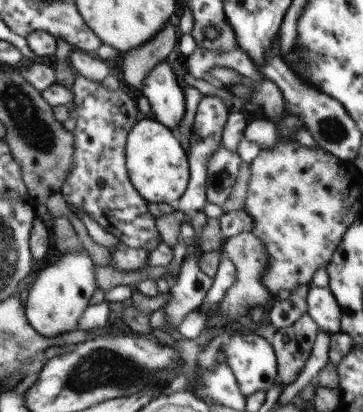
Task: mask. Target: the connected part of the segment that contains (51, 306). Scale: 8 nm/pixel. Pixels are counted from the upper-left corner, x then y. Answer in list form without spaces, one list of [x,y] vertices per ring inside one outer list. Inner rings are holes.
[[[87,251],[62,254],[56,263],[46,263],[36,277],[26,299],[25,314],[30,325],[45,338],[56,338],[78,330],[79,319],[89,306],[88,301],[97,288],[94,280],[95,264]]]

